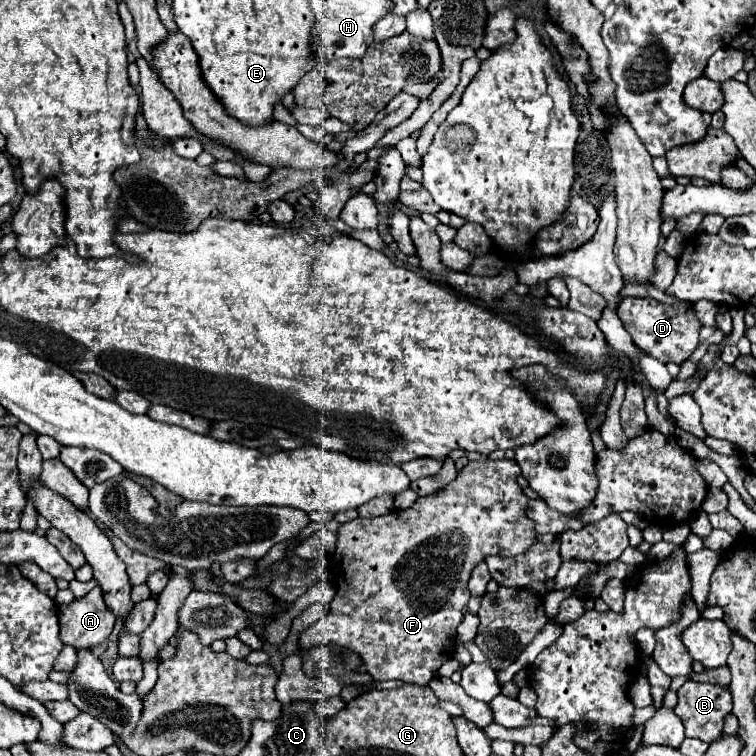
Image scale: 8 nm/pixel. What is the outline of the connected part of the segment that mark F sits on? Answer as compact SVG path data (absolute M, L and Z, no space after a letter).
M515 460L469 462L443 492L419 498L407 510L391 510L385 516L355 518L343 524L337 532L337 594L331 600L331 612L307 628L299 636L299 644L345 646L363 658L367 672L375 680L401 680L421 686L433 680L441 664L453 656L455 632L469 602L467 580L475 564L485 560L487 554L523 554L535 542L533 522L525 516L529 498L515 480L519 474L521 470Z

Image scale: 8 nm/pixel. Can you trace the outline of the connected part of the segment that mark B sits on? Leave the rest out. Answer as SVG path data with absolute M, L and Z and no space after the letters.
M687 680L679 690L679 702L673 708L685 726L687 738L699 738L707 744L721 736L723 720L731 712L731 692L717 684Z

